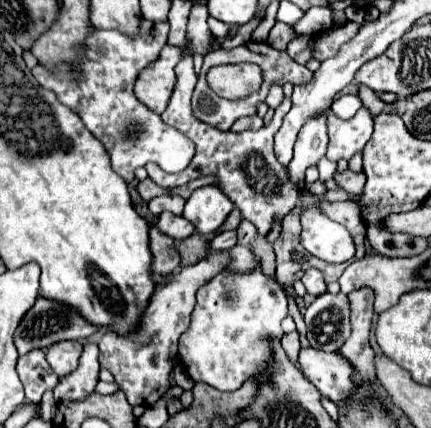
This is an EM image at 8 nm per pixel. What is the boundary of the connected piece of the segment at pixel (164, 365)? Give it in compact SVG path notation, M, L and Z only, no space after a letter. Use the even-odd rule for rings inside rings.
M221 251L209 255L197 265L183 267L183 271L175 275L171 283L155 289L155 293L151 295L151 303L147 305L147 311L143 311L143 327L139 327L135 335L127 335L123 339L117 339L115 331L105 331L101 335L101 339L97 341L99 363L101 367L113 373L115 381L125 391L127 401L131 405L153 405L171 387L169 355L177 353L177 339L189 327L189 317L195 307L195 293L203 283L211 281L227 263L229 253Z

